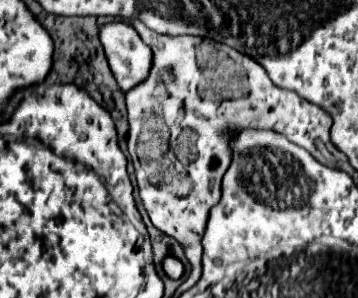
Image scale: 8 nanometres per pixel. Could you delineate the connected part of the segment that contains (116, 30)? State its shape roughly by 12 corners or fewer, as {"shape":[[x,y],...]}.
{"shape":[[128,22],[98,34],[120,88],[148,74],[152,52]]}

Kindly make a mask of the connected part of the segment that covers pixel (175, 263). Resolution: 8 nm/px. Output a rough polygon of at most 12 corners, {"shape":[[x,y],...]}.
{"shape":[[174,256],[164,258],[168,278],[178,278],[184,274],[184,264]]}

